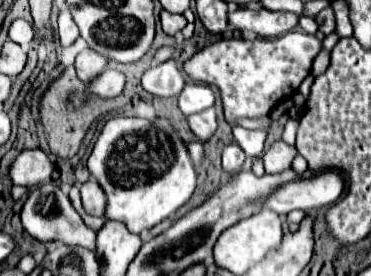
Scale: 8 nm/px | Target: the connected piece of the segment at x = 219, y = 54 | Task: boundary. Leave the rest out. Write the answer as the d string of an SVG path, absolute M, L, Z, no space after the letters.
M296 31L274 39L222 39L192 55L184 63L184 71L194 81L220 89L224 117L230 125L234 125L234 121L240 117L266 117L272 107L290 99L298 91L304 77L310 73L312 61L318 53L320 41L314 35Z

